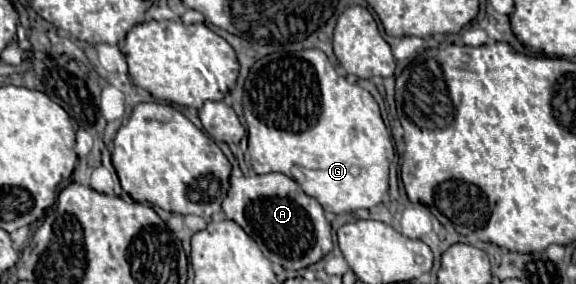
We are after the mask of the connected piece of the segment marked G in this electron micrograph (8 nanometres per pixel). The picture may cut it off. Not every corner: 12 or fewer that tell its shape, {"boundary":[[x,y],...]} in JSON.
{"boundary":[[322,50],[244,84],[254,172],[326,212],[374,208],[395,149]]}

